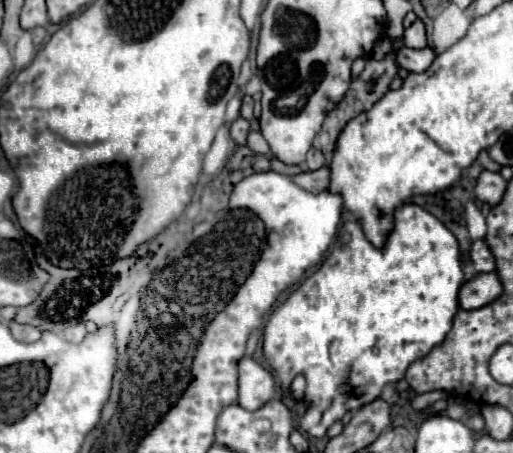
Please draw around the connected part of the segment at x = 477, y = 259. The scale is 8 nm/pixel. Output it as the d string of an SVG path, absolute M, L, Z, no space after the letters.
M476 240L476 242L472 244L470 258L472 258L472 262L474 262L476 272L492 272L492 270L496 268L494 254L490 252L486 240Z

